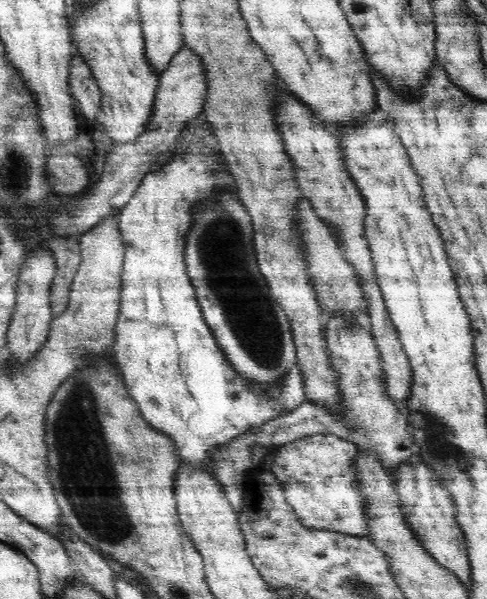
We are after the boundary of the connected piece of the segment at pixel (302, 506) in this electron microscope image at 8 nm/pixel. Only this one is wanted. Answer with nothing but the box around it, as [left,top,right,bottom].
[269,434,368,537]

